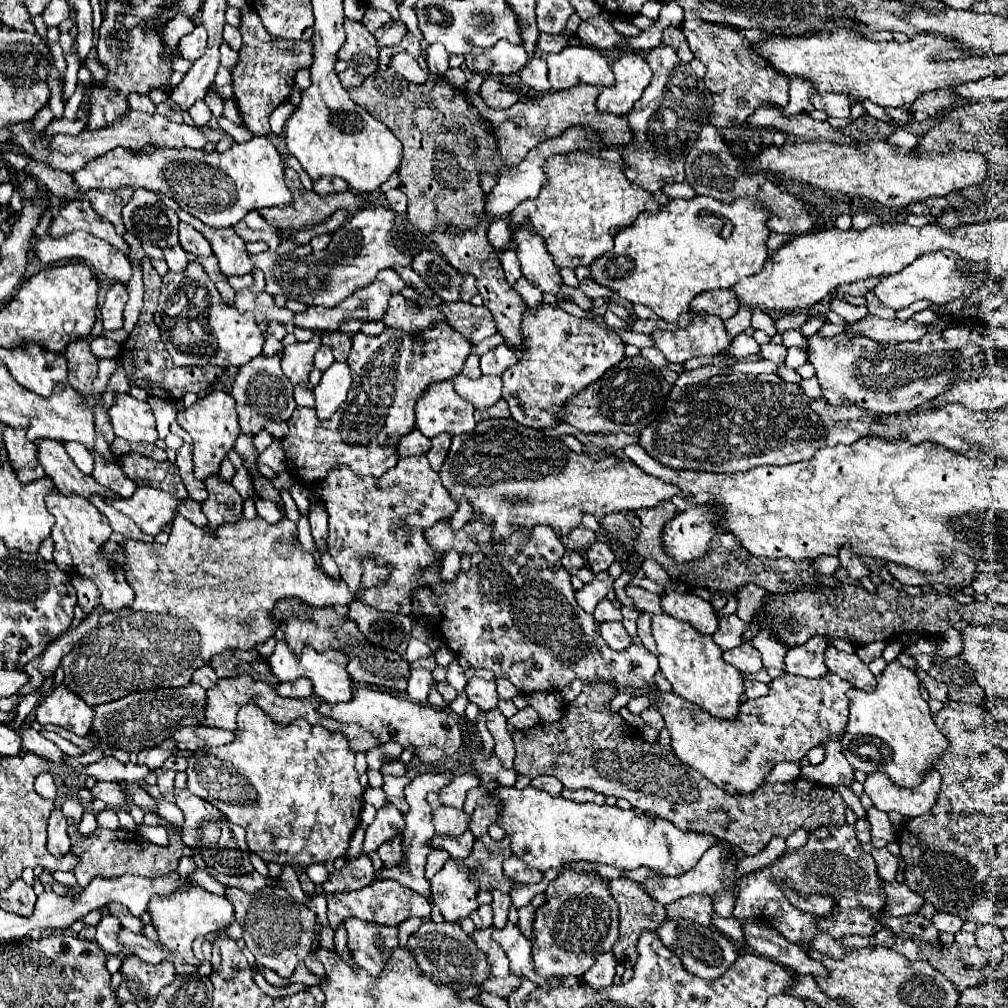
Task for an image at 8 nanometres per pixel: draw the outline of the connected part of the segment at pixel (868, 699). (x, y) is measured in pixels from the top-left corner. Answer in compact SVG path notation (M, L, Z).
M897 660L891 662L883 676L877 678L877 690L875 692L863 692L863 690L851 690L851 712L849 712L849 726L845 736L841 738L841 748L847 758L847 762L865 774L883 772L889 776L889 780L895 786L901 788L915 788L927 774L927 770L933 770L933 762L943 756L943 752L949 748L947 738L939 732L935 722L931 720L929 704L919 696L919 678L909 668L901 666Z

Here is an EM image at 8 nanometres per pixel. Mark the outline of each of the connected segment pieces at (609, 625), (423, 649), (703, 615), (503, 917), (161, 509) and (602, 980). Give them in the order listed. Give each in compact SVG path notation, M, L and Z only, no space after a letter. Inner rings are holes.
M603 622L599 626L599 632L611 650L625 650L631 644L627 630L623 628L621 622Z
M415 638L409 642L407 652L405 652L405 656L407 656L409 662L413 662L413 660L417 660L417 658L427 658L429 654L431 654L431 648L429 648L427 644L415 640Z
M671 592L661 598L661 604L669 616L679 618L683 622L691 622L691 626L695 626L695 630L699 630L701 634L711 636L719 628L719 620L715 616L715 608L711 606L711 602L695 594Z
M493 890L493 926L503 928L507 924L507 914L511 908L511 896Z
M137 486L131 498L115 498L107 502L129 516L145 534L157 536L173 522L173 512L181 500L151 486Z
M611 952L601 954L601 956L597 958L595 966L591 966L591 970L583 976L583 980L585 980L591 988L595 988L595 990L607 988L607 986L613 984L615 966L617 966L617 962L615 962L615 956L613 956Z

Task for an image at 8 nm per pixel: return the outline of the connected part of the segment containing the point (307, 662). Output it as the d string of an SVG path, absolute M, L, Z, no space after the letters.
M279 640L275 652L271 658L267 658L269 666L271 666L271 672L281 680L281 682L291 682L291 680L297 680L297 678L309 678L313 682L313 690L315 694L323 700L323 702L329 702L329 704L335 704L335 702L349 702L353 698L353 680L347 672L347 664L349 664L349 658L341 652L341 650L327 650L323 654L315 652L313 648L305 648L301 658L297 658L291 648L287 646L287 642Z

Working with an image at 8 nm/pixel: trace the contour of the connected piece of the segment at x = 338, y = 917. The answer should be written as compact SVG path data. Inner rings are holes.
M373 880L369 886L361 890L327 894L327 920L333 930L337 930L349 918L359 918L381 926L399 926L403 920L413 916L429 918L429 912L431 912L431 906L427 898L423 898L421 894L415 894L413 890L409 890L407 886L395 880Z

